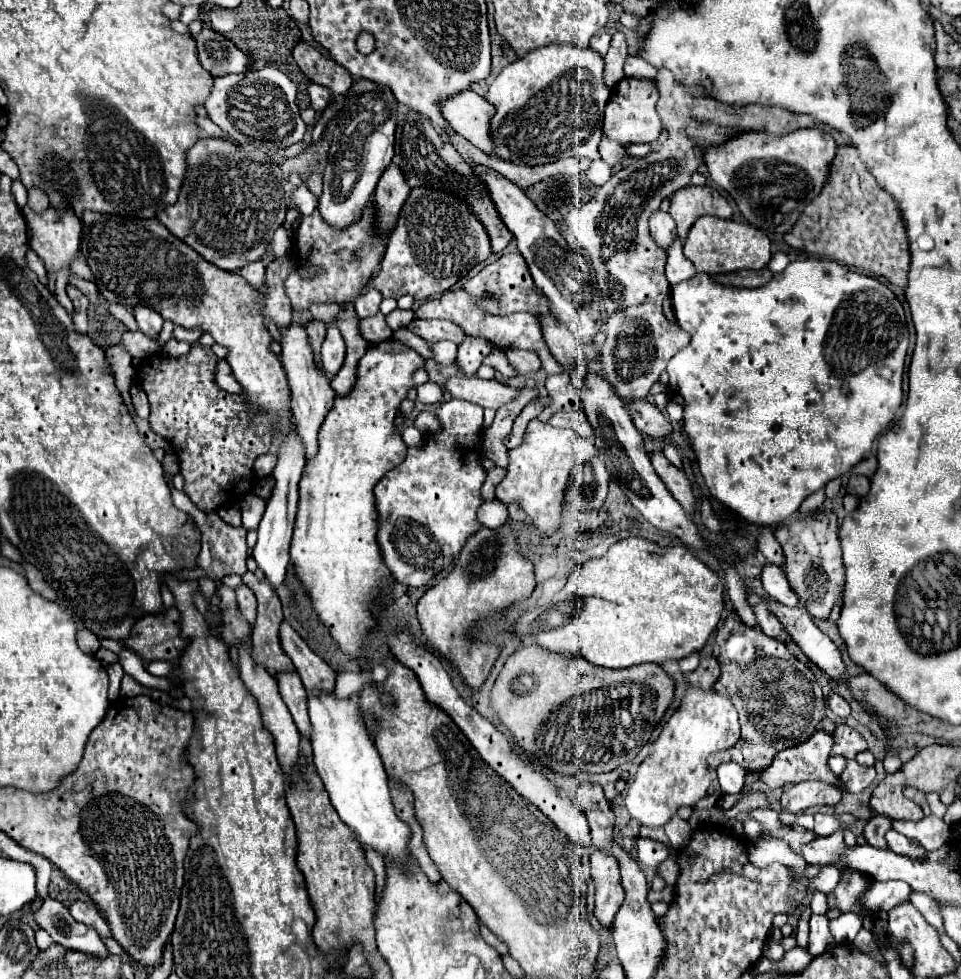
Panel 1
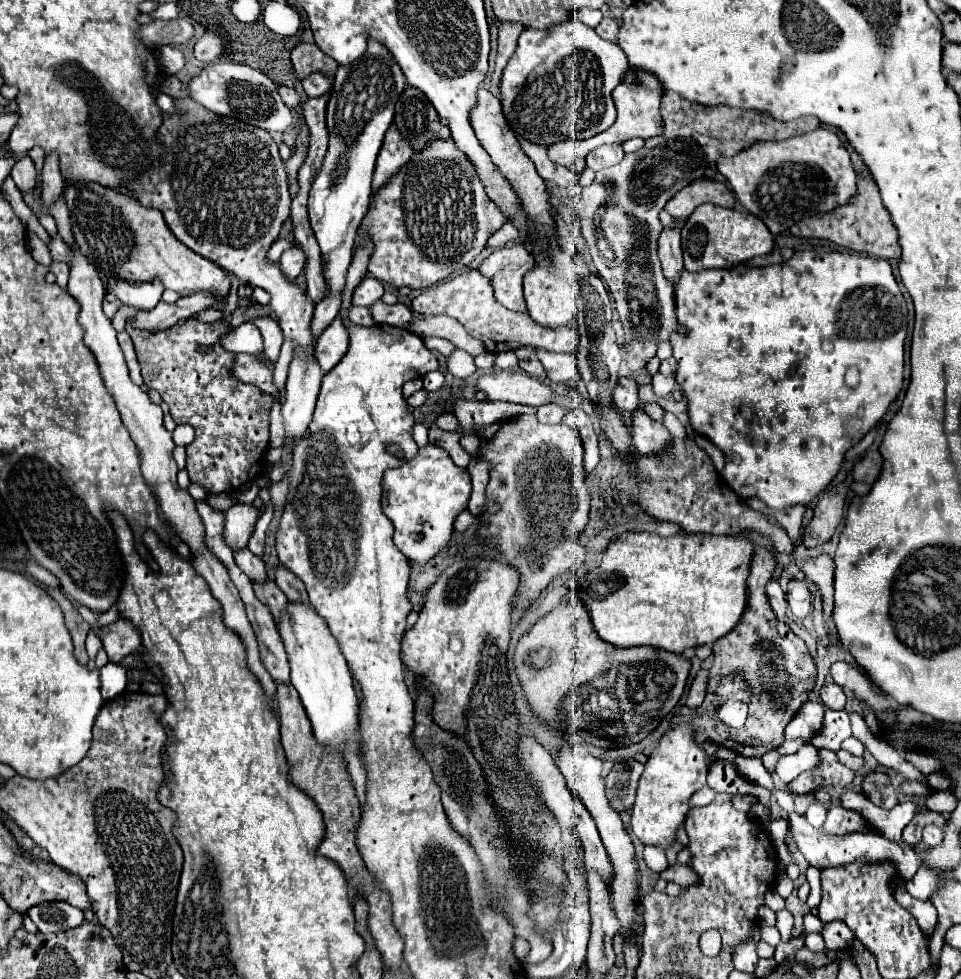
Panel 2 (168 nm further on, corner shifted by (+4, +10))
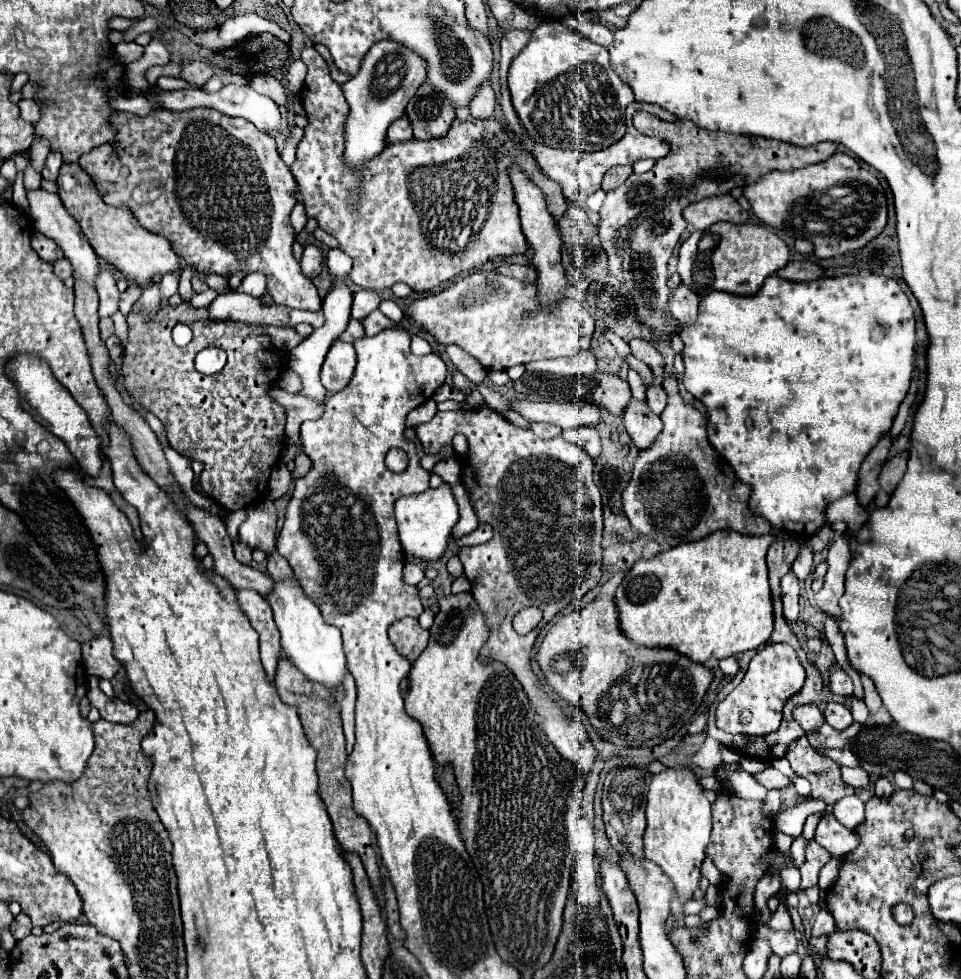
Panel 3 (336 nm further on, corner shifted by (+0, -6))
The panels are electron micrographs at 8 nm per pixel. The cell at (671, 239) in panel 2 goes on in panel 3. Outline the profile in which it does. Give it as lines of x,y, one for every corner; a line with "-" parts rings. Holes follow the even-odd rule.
681,282
675,288
673,298
669,300
669,312
679,320
679,324
691,324
691,320
695,320
697,316
697,304
699,304
697,292

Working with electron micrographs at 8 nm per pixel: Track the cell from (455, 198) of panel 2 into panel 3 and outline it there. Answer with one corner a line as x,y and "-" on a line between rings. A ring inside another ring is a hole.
307,46
303,52
301,52
301,60
307,64
307,78
305,78
305,86
301,90
301,102
303,102
303,108
307,110
309,114
309,124
307,128
304,128
304,136
297,146
297,160
293,162
291,166
291,172
295,176
295,180
299,182
299,188
301,188
301,194
303,194
303,204
305,204
305,210
307,210
307,216
315,216
319,226
323,228
327,234
335,236
339,246
353,258
353,268
351,268
351,280
361,286
361,288
367,288
367,290
385,290
385,288
391,288
393,284
397,282
403,282
407,284
411,290
415,292
437,292
445,282
457,278
461,272
467,272
467,270
473,270
473,268
479,268
483,266
485,262
489,262
491,258
495,256
515,256
515,254
523,254
527,250
527,240
519,228
519,208
513,200
513,188
511,188
511,182
509,182
509,176
507,176
507,168
511,166
511,162
519,162
519,166
523,170
527,170
527,174
535,180
535,184
539,184
539,188
543,190
543,194
547,196
547,206
551,208
551,214
555,216
555,220
559,216
563,216
567,212
567,202
565,198
561,196
561,188
559,184
555,184
553,180
549,180
547,176
543,176
539,170
537,170
537,164
533,160
533,156
529,156
521,144
517,144
515,140
511,140
503,126
497,122
497,120
467,120
463,124
459,124
457,120
453,122
451,130
447,136
439,138
439,140
429,140
429,142
419,142
419,140
411,140
411,144
395,144
395,146
389,146
381,152
381,156
377,156
371,164
367,164
367,180
363,184
363,200
359,202
359,216
351,216
345,208
345,202
347,202
347,192
351,190
351,184
355,184
355,180
351,180
351,172
347,172
347,168
343,168
343,116
347,116
347,102
345,102
345,96
339,88
337,82
331,80
329,76
329,66
325,64
325,60
317,54
317,50
313,46

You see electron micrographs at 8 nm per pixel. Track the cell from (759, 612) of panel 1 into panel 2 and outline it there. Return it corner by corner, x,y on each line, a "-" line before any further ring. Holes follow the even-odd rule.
771,580
767,584
767,596
769,596
769,604
771,604
773,612
781,620
785,616
785,610
787,610
787,598
785,598
785,592
781,590
781,586
779,586
777,580

